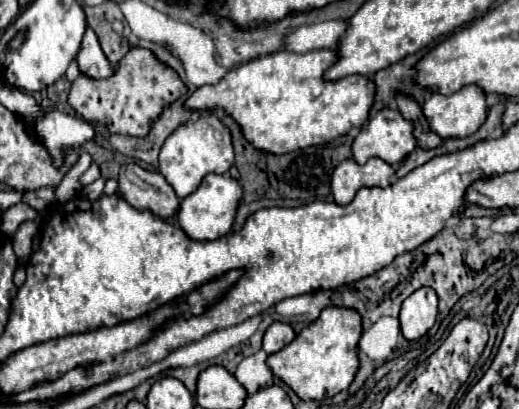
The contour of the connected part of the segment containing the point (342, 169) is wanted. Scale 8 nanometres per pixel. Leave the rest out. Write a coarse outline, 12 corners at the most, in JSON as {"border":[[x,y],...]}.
{"border":[[374,157],[366,165],[342,161],[332,195],[348,205],[362,187],[388,187],[394,169]]}

